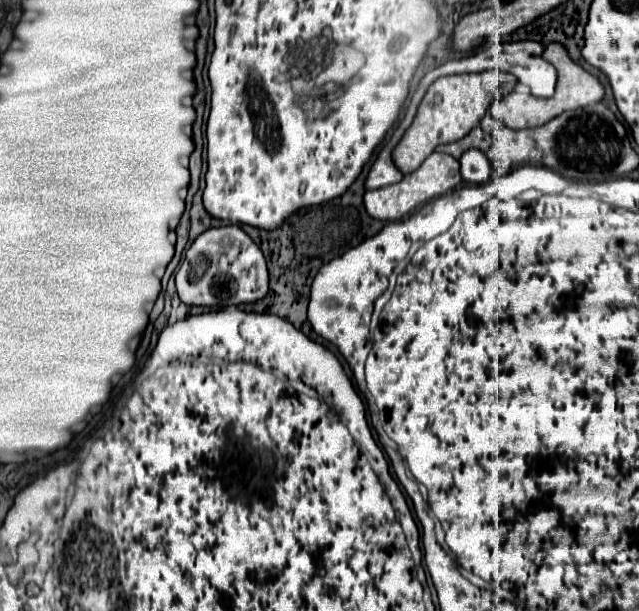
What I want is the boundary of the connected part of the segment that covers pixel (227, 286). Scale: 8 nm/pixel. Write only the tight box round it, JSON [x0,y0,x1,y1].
[177,225,269,307]

